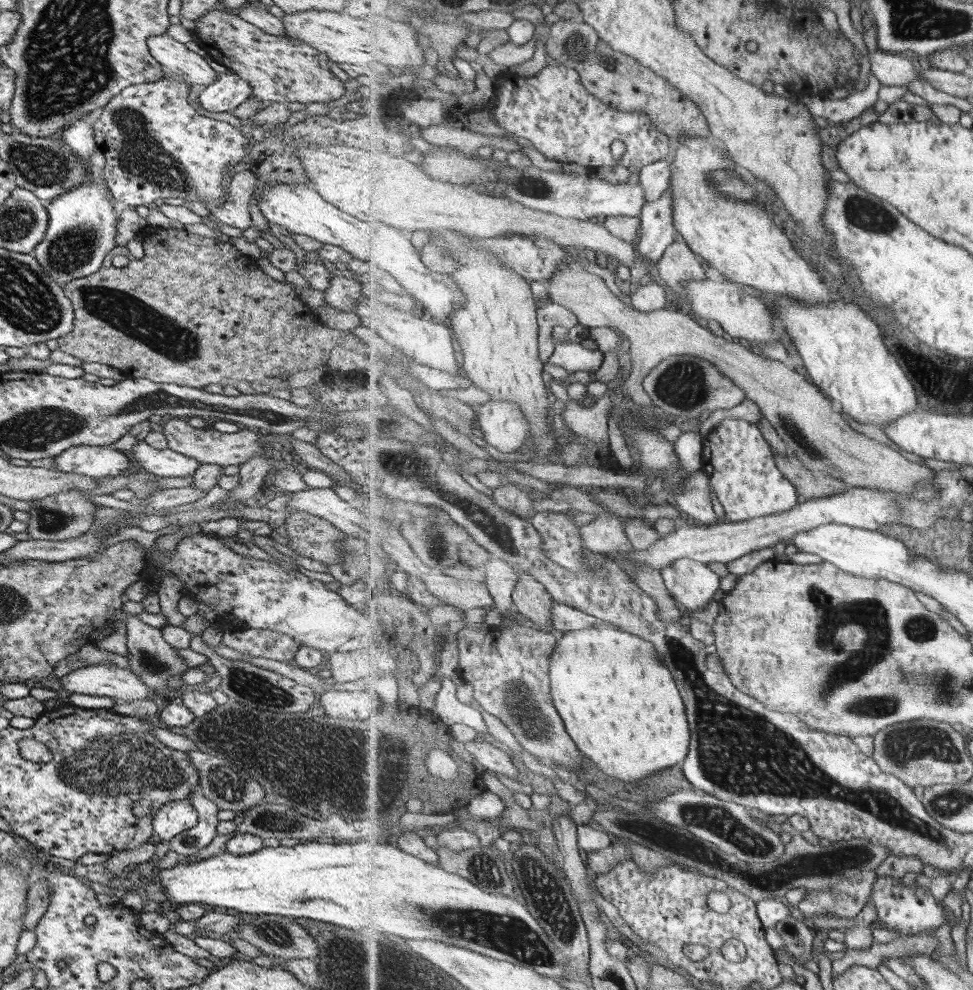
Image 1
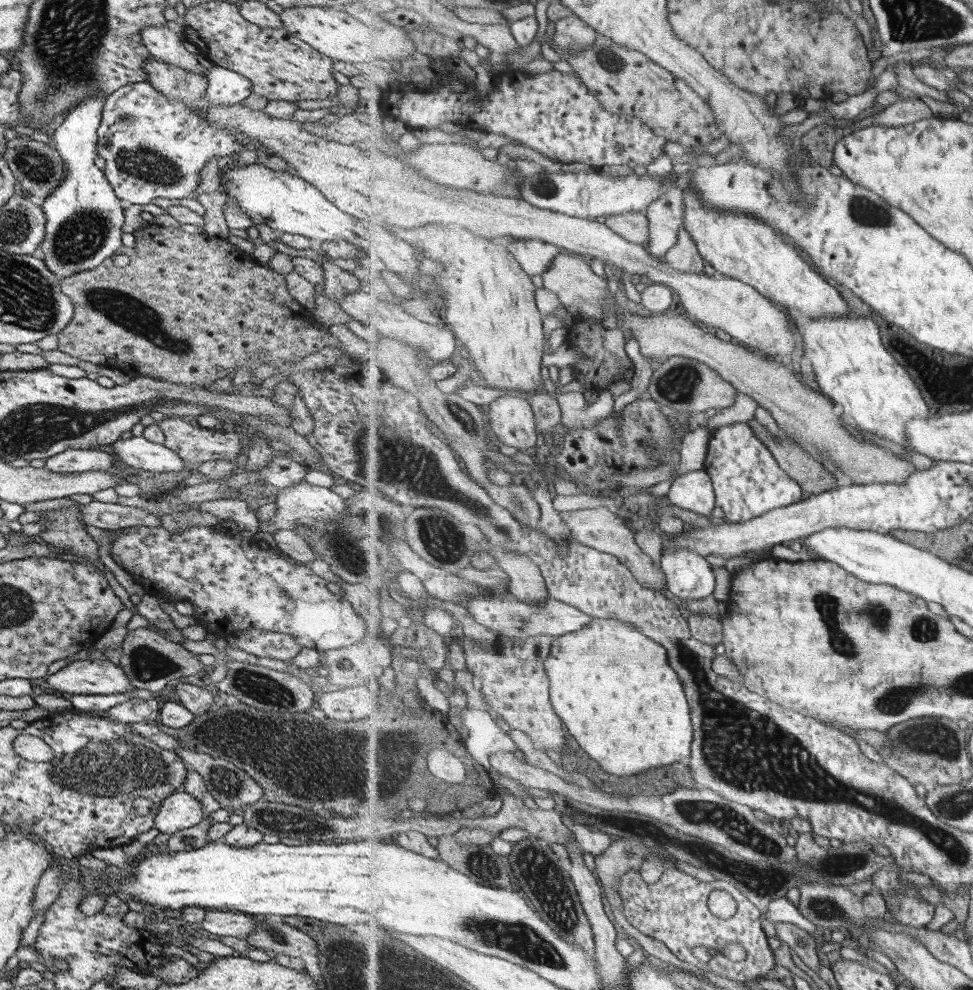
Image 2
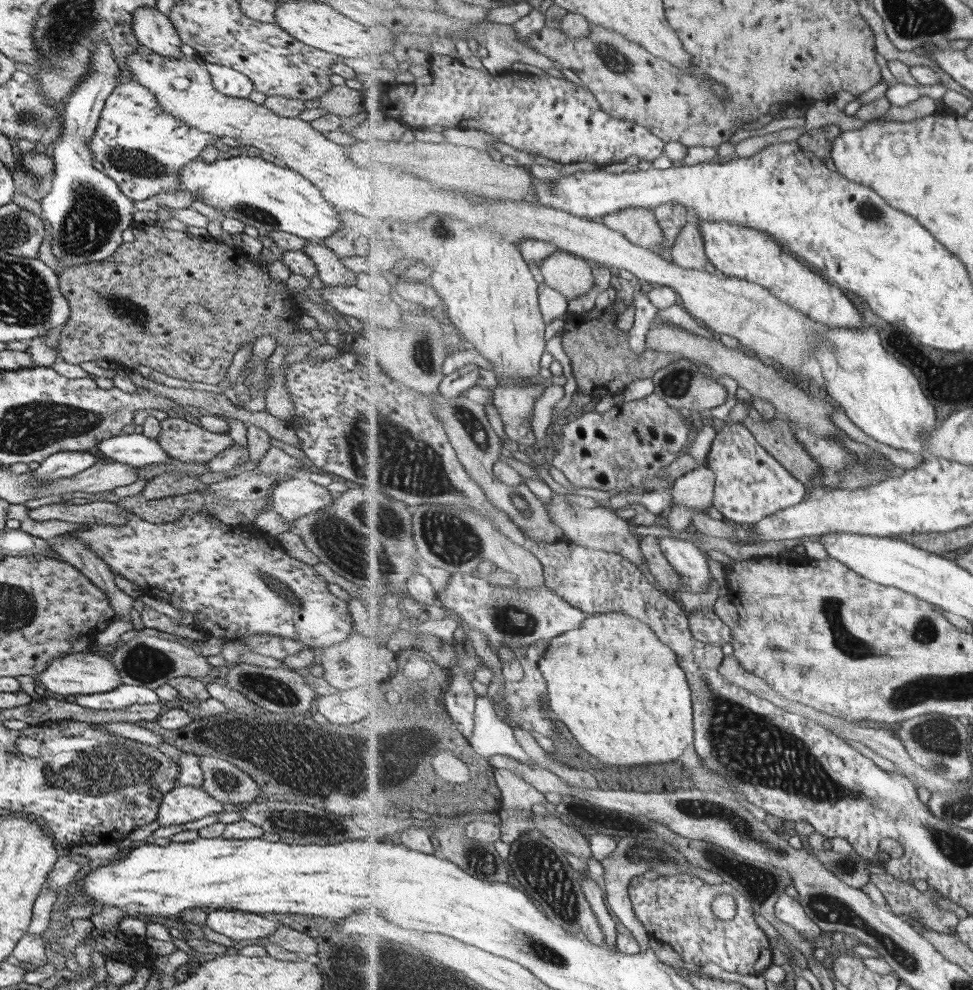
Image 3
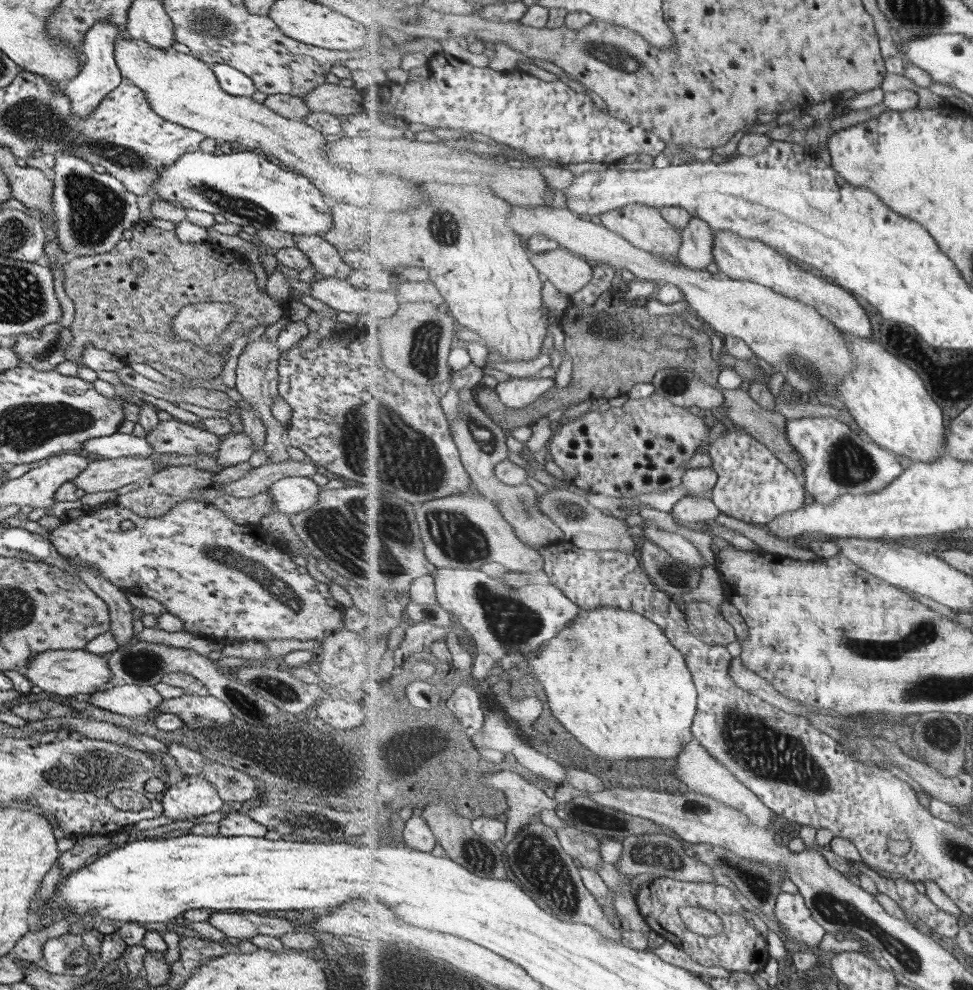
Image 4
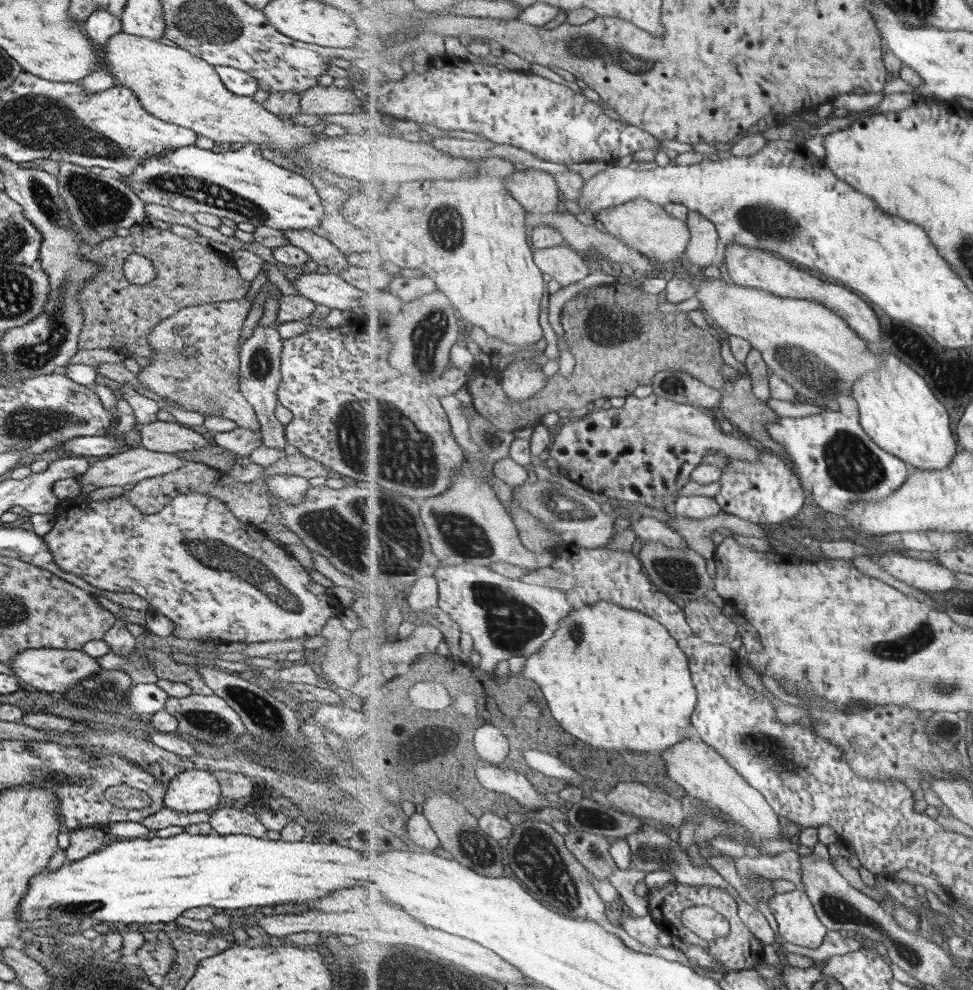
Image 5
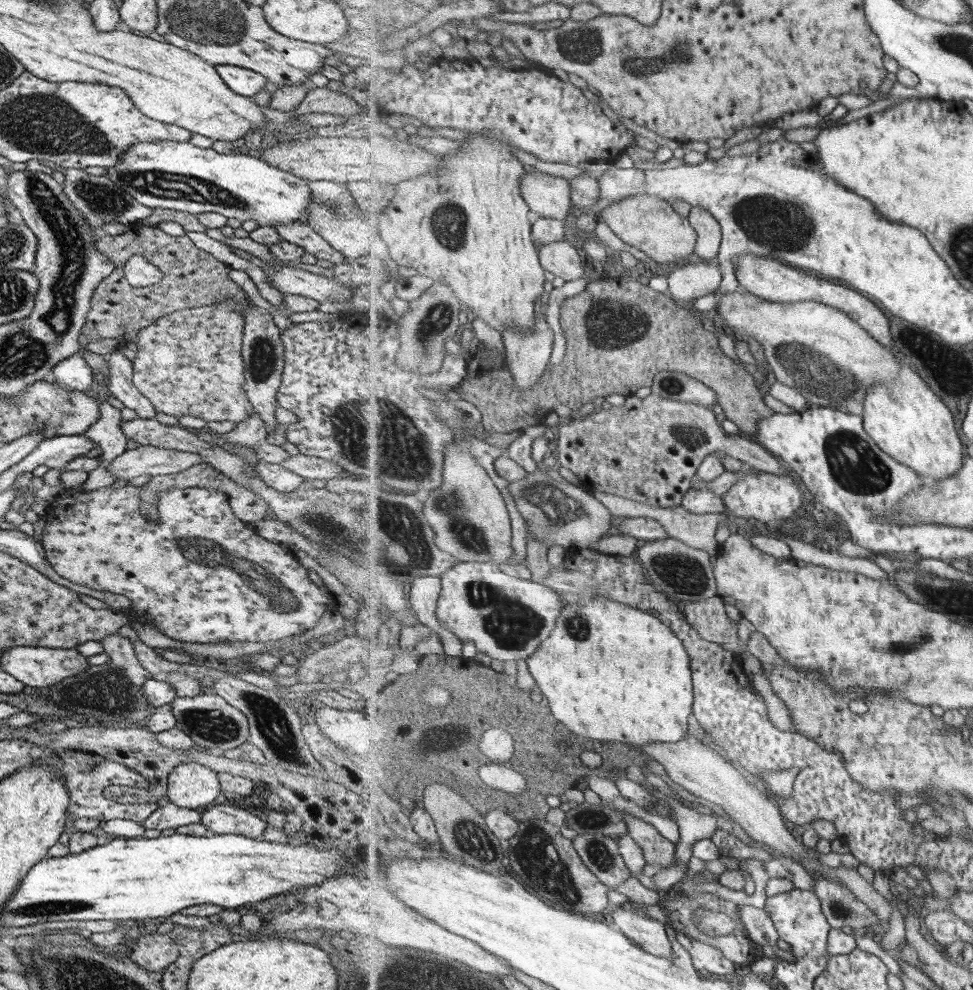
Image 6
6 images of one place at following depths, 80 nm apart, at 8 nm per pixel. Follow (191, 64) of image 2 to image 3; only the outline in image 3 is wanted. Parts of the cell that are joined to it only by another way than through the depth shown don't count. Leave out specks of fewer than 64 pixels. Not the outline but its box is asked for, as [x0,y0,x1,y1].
[131,5,185,59]

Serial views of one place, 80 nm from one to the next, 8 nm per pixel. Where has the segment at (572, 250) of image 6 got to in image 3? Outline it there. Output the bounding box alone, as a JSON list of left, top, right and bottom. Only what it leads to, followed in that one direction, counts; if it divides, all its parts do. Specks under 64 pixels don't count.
[538,249,597,305]

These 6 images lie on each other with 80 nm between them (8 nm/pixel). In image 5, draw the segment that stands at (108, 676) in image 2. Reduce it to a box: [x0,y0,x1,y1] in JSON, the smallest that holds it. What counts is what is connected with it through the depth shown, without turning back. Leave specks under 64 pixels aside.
[10,648,101,696]

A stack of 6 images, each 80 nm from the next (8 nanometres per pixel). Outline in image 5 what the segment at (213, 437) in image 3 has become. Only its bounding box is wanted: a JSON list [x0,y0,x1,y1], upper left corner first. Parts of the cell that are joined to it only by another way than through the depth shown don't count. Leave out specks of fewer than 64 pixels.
[133,421,211,453]

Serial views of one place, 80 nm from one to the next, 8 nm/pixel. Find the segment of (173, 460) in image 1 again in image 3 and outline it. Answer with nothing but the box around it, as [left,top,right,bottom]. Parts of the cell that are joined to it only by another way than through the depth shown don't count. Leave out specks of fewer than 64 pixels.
[95,433,168,466]

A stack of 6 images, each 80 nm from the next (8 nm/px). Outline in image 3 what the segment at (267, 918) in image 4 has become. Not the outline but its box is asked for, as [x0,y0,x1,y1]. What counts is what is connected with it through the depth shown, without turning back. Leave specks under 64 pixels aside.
[205,910,280,944]

